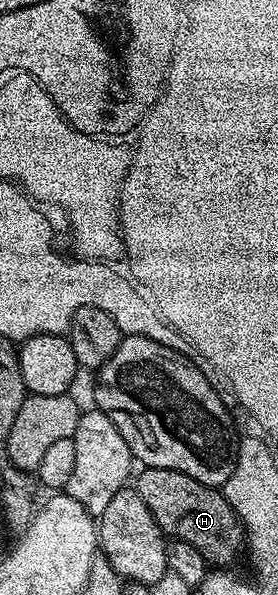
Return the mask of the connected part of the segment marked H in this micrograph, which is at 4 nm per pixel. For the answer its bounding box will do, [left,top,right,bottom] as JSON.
[134,467,246,569]

